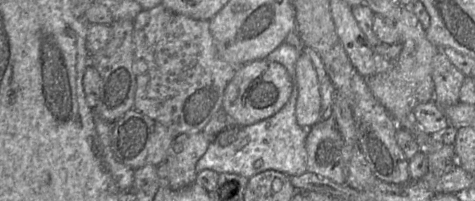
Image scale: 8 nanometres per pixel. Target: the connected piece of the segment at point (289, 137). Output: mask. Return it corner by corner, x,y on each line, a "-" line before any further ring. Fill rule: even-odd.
283,42
271,51
266,59
283,65
292,82
292,93
275,114
250,125
235,127
232,135
224,142
209,142
206,152
196,163
196,173
204,169
212,169
218,174
234,173
246,178
273,169
291,177
307,171
305,140
307,129
298,125
295,116
295,105
298,95
295,65
302,49

